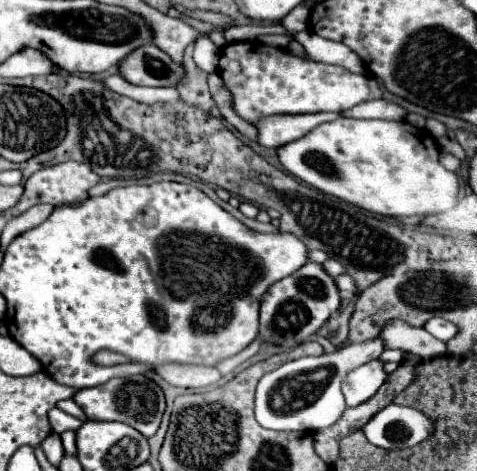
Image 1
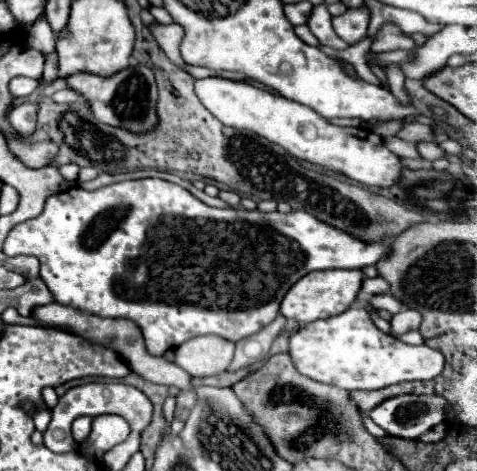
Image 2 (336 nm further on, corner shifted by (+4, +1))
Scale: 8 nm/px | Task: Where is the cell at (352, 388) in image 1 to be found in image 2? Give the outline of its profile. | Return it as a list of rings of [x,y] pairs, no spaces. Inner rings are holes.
[[[348,308],[338,316],[306,324],[290,338],[290,356],[298,372],[344,390],[380,390],[400,382],[432,380],[444,368],[444,356],[438,350],[426,344],[410,346],[378,330],[370,312],[362,308]]]

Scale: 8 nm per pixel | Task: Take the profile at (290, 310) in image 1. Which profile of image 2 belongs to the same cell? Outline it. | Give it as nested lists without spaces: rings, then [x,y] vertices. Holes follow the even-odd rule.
[[[320,270],[310,272],[308,276],[300,278],[284,296],[280,304],[280,314],[288,320],[296,320],[302,324],[316,322],[320,318],[330,318],[344,312],[356,298],[360,290],[364,274],[360,270]]]

